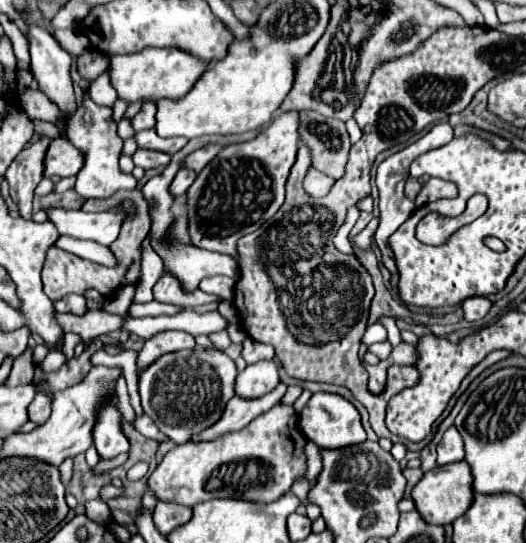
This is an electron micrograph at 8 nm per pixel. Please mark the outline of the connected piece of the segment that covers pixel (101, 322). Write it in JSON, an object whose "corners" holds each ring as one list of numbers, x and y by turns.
{"corners":[[96,308,96,310,88,310,82,316,70,314,70,312,66,312,66,314,56,312,54,318,64,332,72,330,72,332,80,334,84,340,90,340,100,334,110,334,110,332,118,330,124,316,112,316,112,314,104,312,102,308]]}

